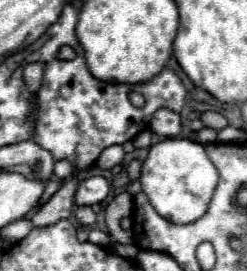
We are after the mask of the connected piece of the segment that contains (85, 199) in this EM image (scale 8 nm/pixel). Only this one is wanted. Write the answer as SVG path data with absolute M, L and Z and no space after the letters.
M90 176L78 184L76 190L76 204L78 206L94 206L106 200L110 194L110 184L102 176Z

